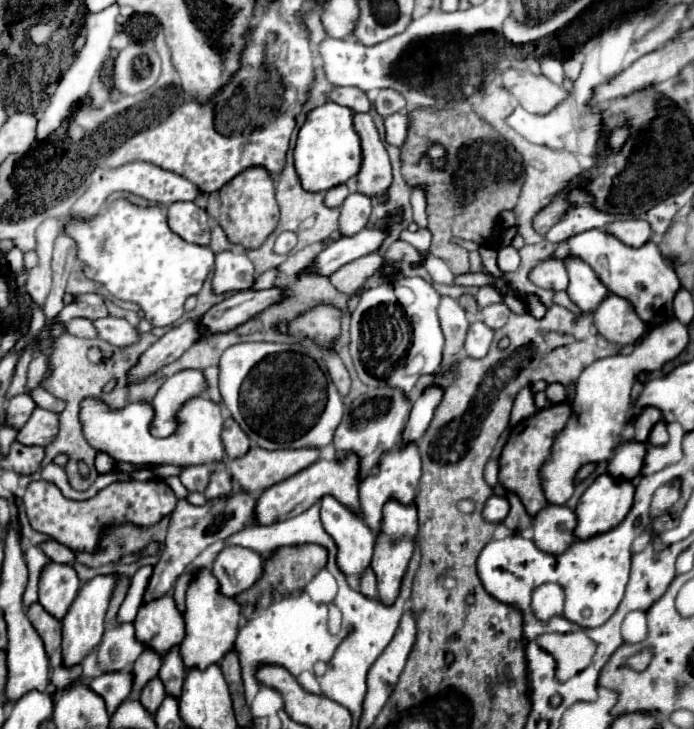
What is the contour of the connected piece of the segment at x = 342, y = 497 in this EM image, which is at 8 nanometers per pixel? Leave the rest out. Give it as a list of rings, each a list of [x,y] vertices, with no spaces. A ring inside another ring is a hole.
[[[348,454],[342,460],[338,460],[338,458],[318,460],[312,466],[304,468],[302,472],[286,478],[284,482],[270,486],[268,490],[264,490],[260,494],[260,506],[256,506],[256,510],[260,510],[260,522],[258,524],[294,518],[296,514],[302,514],[312,504],[316,504],[318,494],[332,494],[336,500],[340,500],[350,510],[360,512],[360,506],[358,506],[358,474],[360,474],[360,458],[356,454]]]

